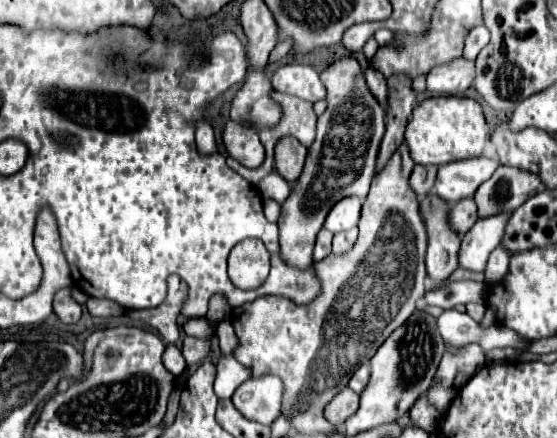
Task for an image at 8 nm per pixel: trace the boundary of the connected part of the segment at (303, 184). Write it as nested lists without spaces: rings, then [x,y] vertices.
[[[354,57],[332,63],[320,77],[328,91],[328,109],[318,117],[316,141],[308,149],[304,171],[292,185],[290,197],[282,203],[282,215],[278,219],[280,257],[286,265],[296,269],[308,269],[308,261],[314,263],[314,237],[338,199],[352,195],[364,199],[368,195],[378,145],[384,135],[384,109],[368,91],[364,71]]]

